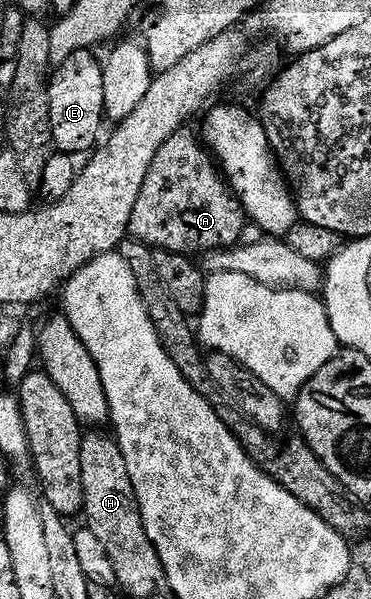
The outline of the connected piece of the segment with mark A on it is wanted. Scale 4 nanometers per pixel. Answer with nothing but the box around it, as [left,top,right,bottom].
[129,126,248,258]

